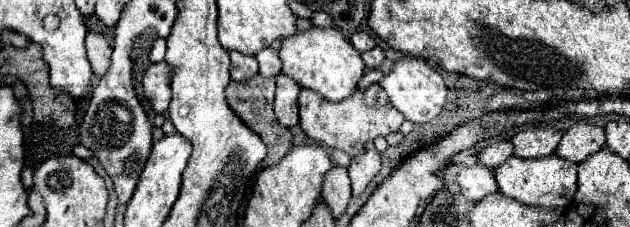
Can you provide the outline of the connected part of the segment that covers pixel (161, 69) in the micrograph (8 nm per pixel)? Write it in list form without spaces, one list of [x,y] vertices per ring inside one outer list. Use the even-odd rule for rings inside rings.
[[[161,61],[155,65],[149,65],[143,77],[143,89],[145,97],[151,101],[155,113],[165,113],[171,101],[171,65]]]

